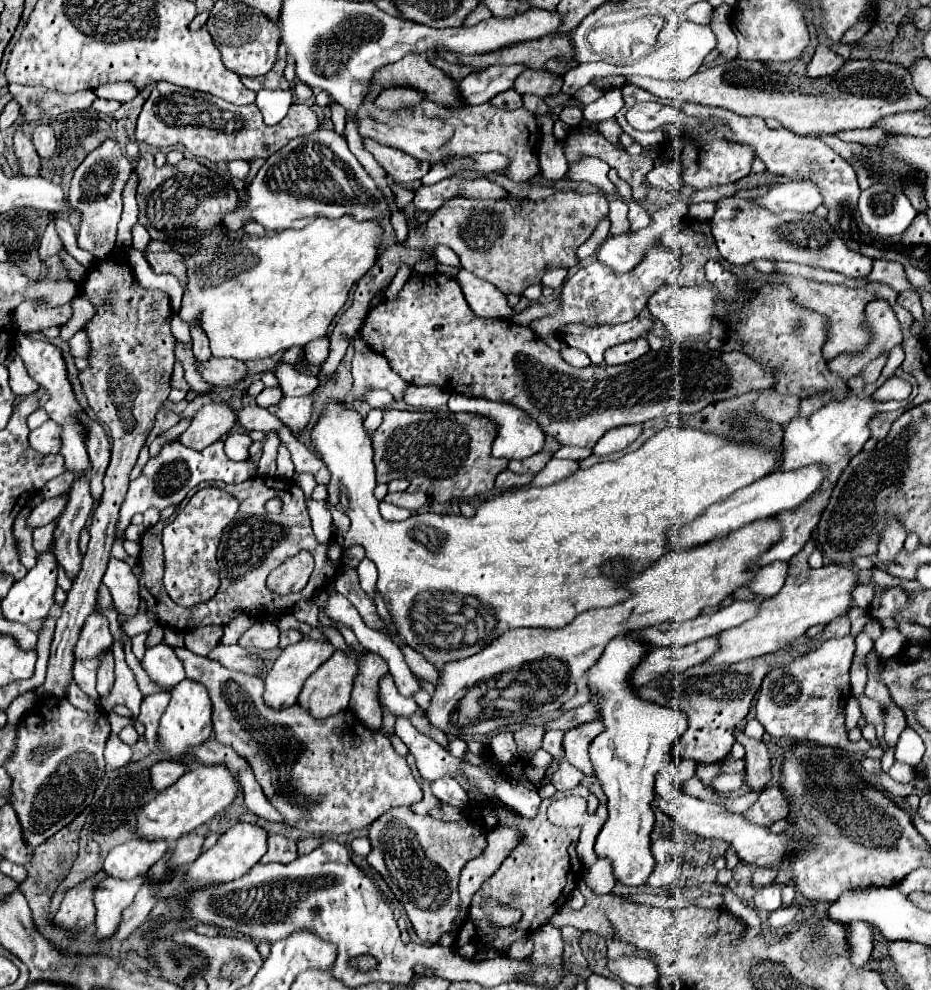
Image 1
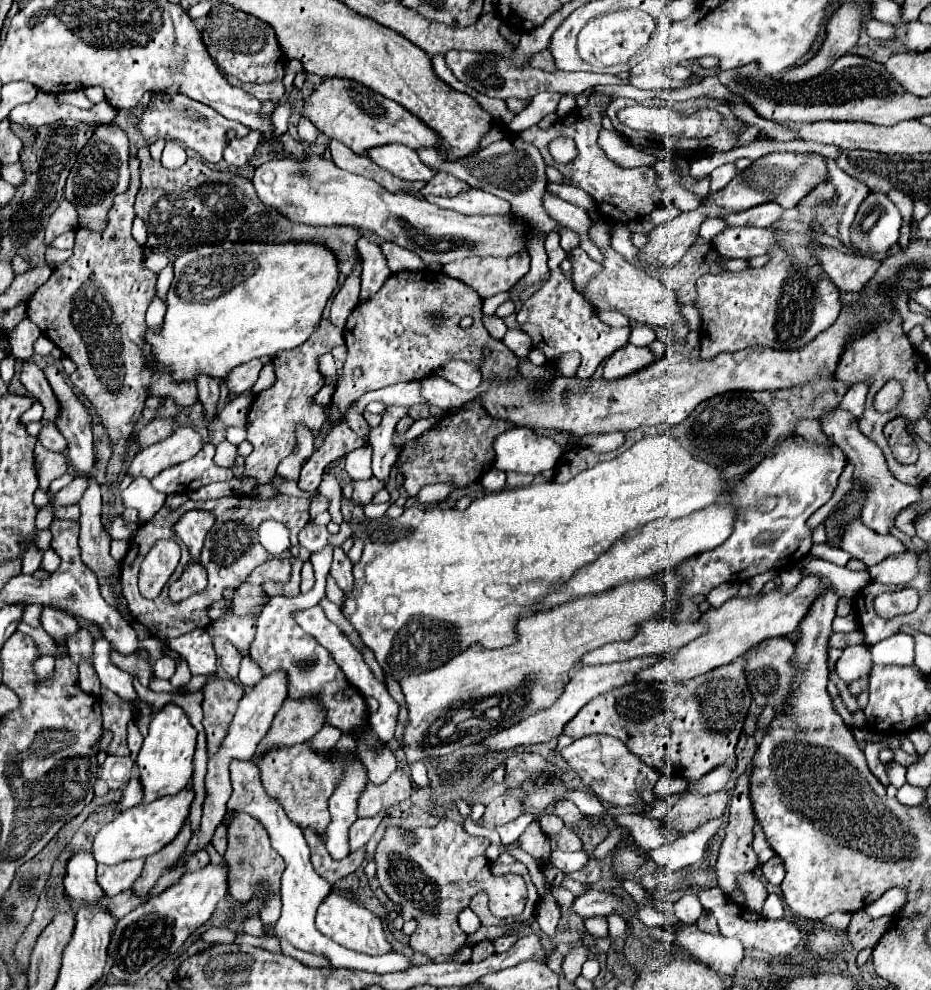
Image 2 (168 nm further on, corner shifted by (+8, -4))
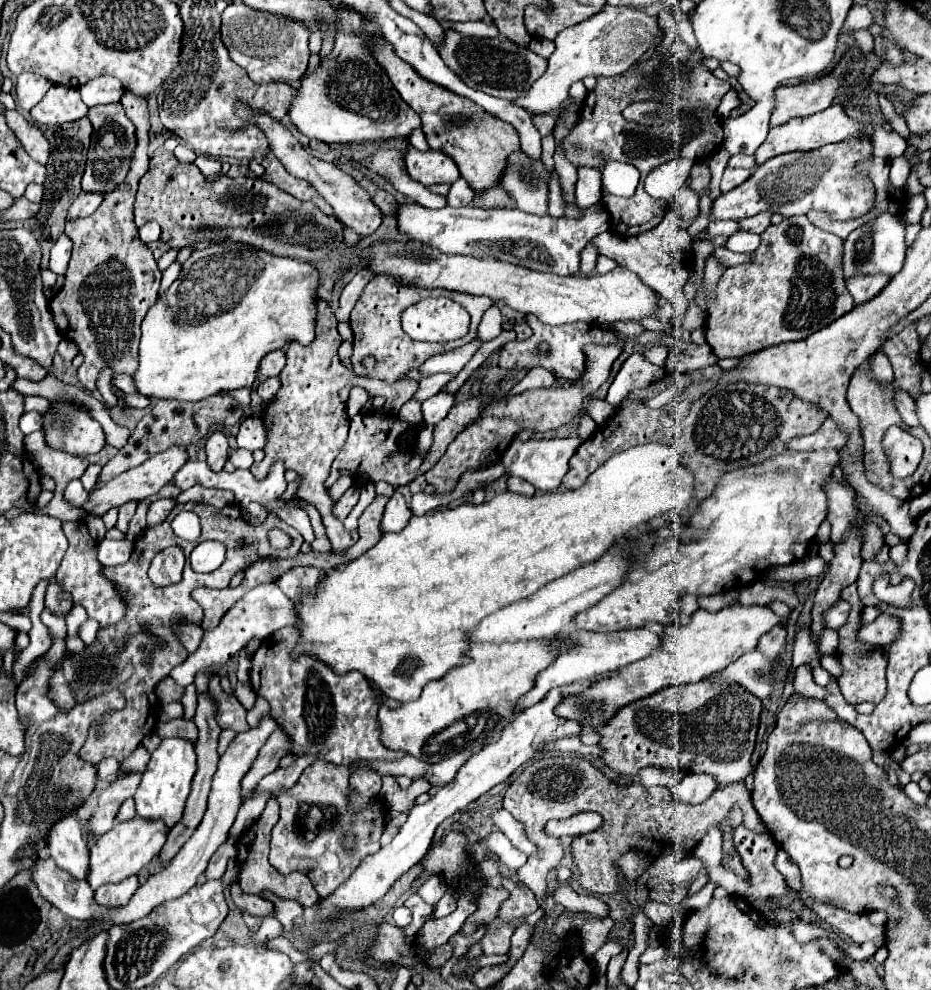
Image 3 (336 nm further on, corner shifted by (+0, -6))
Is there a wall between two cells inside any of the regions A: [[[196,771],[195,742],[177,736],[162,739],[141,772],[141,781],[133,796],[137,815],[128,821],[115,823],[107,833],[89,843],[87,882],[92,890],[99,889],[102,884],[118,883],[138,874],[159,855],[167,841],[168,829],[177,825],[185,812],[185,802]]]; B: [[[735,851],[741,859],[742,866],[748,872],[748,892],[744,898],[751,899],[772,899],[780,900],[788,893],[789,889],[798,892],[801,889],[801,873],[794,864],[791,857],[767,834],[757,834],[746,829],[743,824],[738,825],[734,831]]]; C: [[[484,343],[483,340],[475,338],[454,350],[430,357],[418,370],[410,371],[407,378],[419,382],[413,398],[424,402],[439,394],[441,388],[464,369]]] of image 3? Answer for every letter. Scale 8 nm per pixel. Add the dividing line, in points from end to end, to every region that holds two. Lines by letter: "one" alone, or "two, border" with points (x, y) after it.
A: two, border (137, 813), (144, 819), (159, 819), (168, 828)
B: two, border (779, 850), (775, 854), (773, 865), (789, 888)
C: two, border (454, 376), (449, 372), (438, 372), (421, 378), (418, 381)

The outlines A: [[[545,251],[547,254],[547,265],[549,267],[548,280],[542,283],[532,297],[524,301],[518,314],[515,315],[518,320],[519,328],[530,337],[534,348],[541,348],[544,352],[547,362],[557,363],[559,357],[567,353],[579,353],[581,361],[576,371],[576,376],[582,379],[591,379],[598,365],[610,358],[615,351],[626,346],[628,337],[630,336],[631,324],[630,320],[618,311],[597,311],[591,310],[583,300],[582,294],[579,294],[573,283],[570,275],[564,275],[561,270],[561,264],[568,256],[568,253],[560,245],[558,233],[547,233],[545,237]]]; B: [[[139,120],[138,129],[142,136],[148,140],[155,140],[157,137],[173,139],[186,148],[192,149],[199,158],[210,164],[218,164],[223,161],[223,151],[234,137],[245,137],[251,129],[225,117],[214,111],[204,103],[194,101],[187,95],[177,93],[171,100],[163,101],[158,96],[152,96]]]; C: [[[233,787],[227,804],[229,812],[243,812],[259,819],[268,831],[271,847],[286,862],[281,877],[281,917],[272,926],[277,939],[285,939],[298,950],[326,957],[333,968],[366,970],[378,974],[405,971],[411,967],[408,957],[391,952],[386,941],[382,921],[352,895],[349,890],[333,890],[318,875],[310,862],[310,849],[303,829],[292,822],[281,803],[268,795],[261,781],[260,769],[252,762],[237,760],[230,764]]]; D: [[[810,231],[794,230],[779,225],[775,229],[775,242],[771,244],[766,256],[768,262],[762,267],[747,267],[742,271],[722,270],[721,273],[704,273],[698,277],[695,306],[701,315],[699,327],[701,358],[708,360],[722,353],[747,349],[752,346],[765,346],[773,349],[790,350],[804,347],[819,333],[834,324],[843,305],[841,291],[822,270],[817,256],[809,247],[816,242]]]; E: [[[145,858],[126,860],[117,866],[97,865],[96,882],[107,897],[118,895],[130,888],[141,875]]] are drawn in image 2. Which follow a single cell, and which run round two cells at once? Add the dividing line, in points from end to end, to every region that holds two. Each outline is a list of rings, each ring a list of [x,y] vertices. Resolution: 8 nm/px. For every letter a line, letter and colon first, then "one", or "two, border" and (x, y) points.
A: two, border (599, 313), (598, 317), (610, 326), (629, 326)
B: one
C: two, border (332, 889), (316, 909), (315, 926), (329, 938), (350, 949), (371, 955), (390, 952)
D: one
E: one

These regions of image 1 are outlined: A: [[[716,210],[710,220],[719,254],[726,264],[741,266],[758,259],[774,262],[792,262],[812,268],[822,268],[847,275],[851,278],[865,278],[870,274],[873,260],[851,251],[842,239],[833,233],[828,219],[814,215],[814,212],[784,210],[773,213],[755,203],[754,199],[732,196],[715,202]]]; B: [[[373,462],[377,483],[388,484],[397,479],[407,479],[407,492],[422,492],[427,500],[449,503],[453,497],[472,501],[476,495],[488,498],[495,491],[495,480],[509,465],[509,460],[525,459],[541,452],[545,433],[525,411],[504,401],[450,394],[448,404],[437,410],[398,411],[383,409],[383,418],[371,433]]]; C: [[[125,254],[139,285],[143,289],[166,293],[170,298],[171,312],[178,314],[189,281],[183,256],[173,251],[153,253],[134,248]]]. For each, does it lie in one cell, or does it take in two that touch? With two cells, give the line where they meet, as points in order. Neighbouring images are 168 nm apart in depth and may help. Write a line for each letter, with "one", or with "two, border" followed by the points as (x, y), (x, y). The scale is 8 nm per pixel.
A: one
B: two, border (446, 407), (454, 412), (486, 417), (494, 426), (490, 452), (496, 457), (509, 459)
C: two, border (143, 252), (143, 257), (156, 273), (172, 274), (184, 290)

